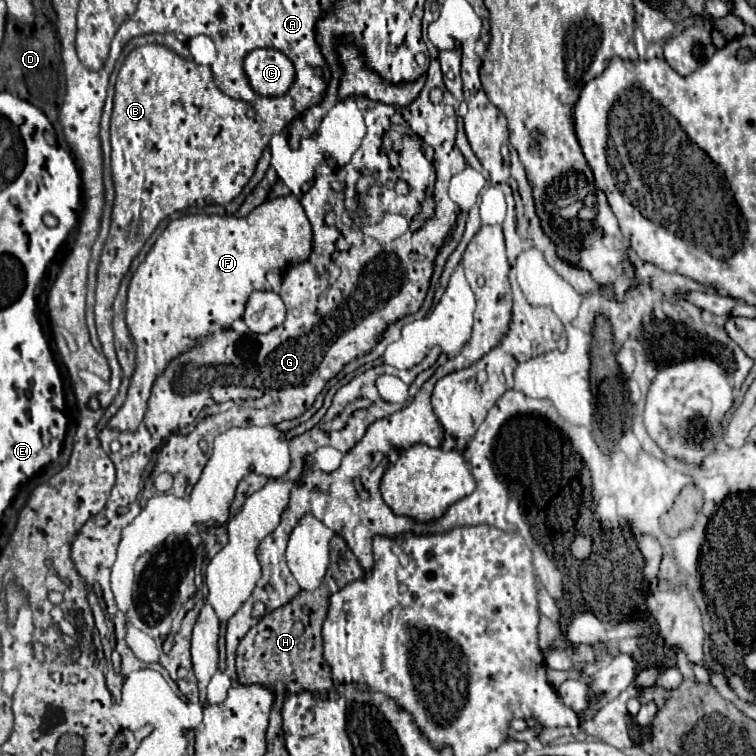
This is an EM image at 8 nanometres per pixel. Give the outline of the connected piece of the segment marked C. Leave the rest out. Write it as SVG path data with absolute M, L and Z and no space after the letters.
M270 48L252 50L244 60L244 70L260 96L284 96L294 82L294 64Z

